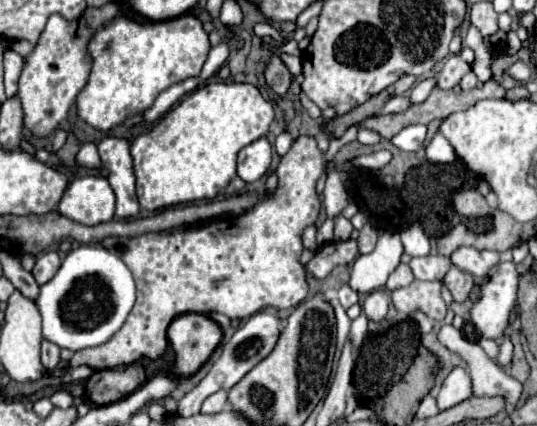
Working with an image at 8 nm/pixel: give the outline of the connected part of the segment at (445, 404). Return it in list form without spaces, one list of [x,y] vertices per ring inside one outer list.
[[[454,368],[438,392],[438,408],[448,410],[468,398],[472,398],[470,376],[464,368]]]

